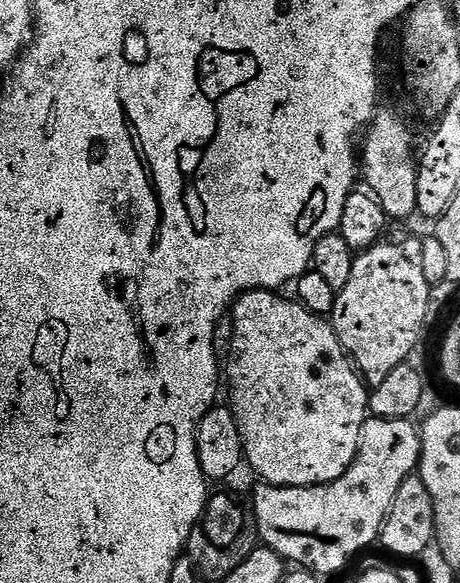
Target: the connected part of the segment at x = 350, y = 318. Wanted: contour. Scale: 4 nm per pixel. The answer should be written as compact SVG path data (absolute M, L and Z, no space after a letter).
M423 240L385 243L378 242L356 255L353 274L349 274L349 282L337 293L329 317L341 346L371 388L381 386L397 366L412 359L411 351L418 346L429 320L433 297L433 285L425 282L421 263Z

